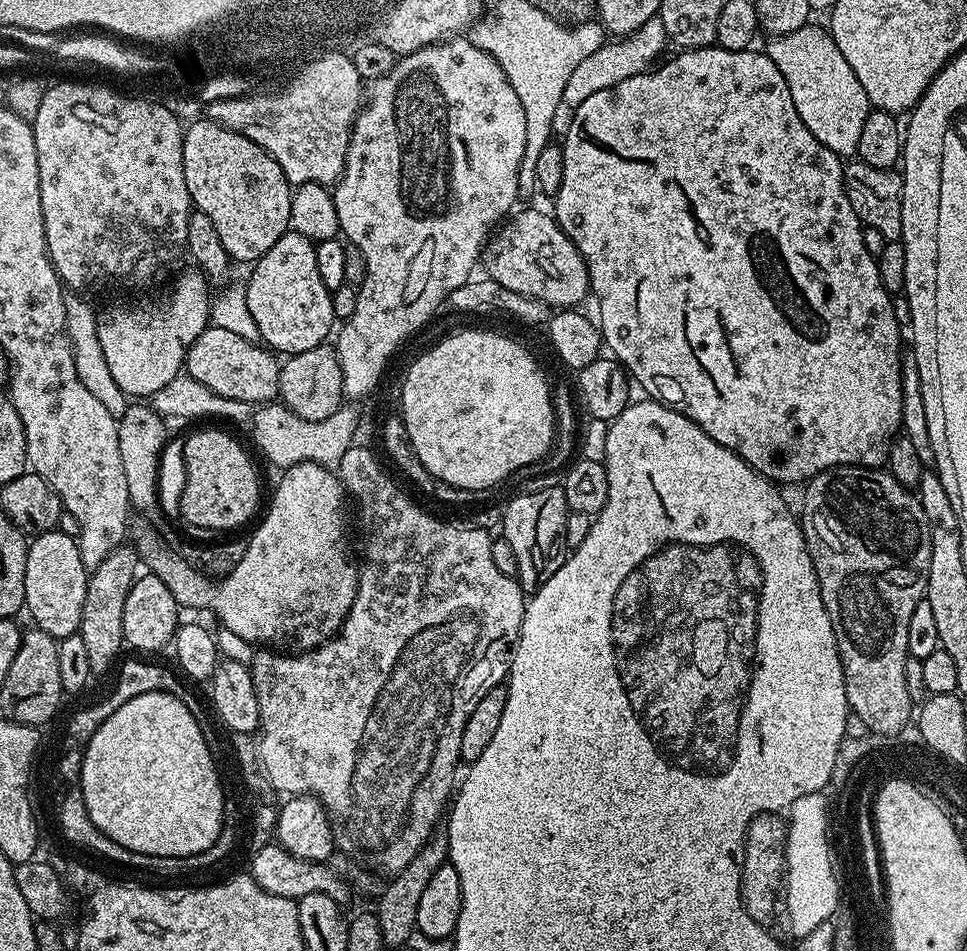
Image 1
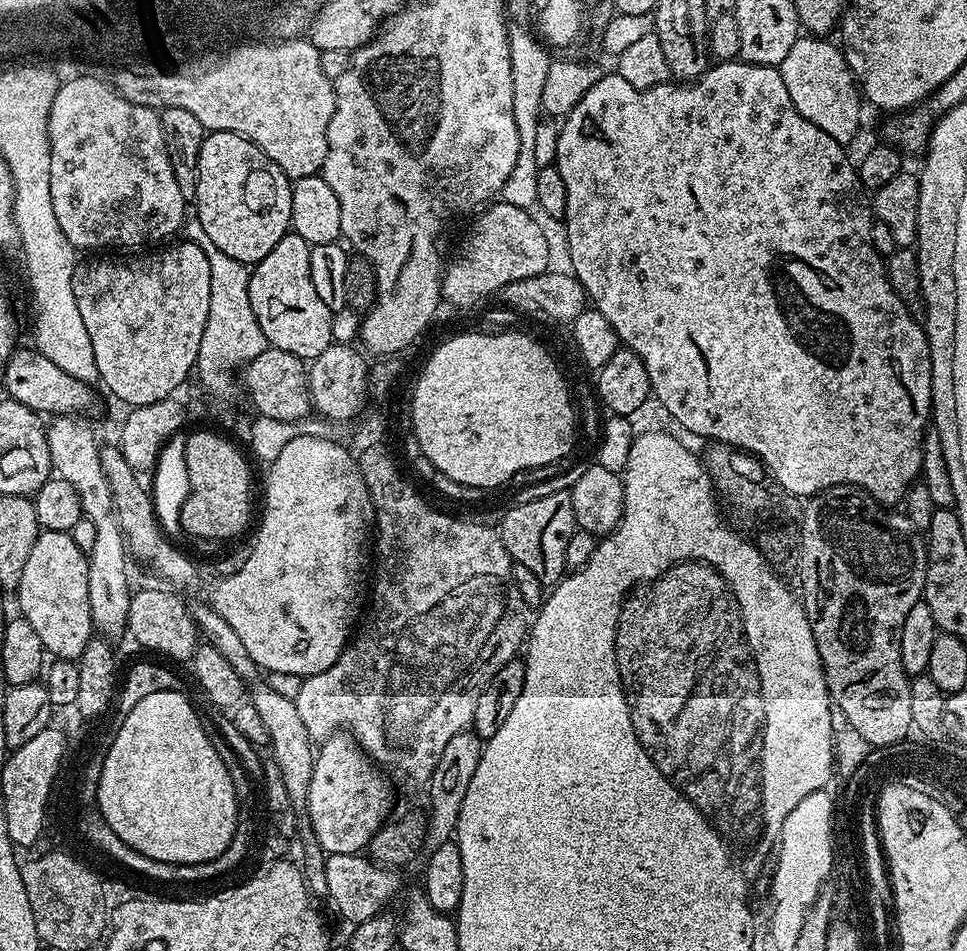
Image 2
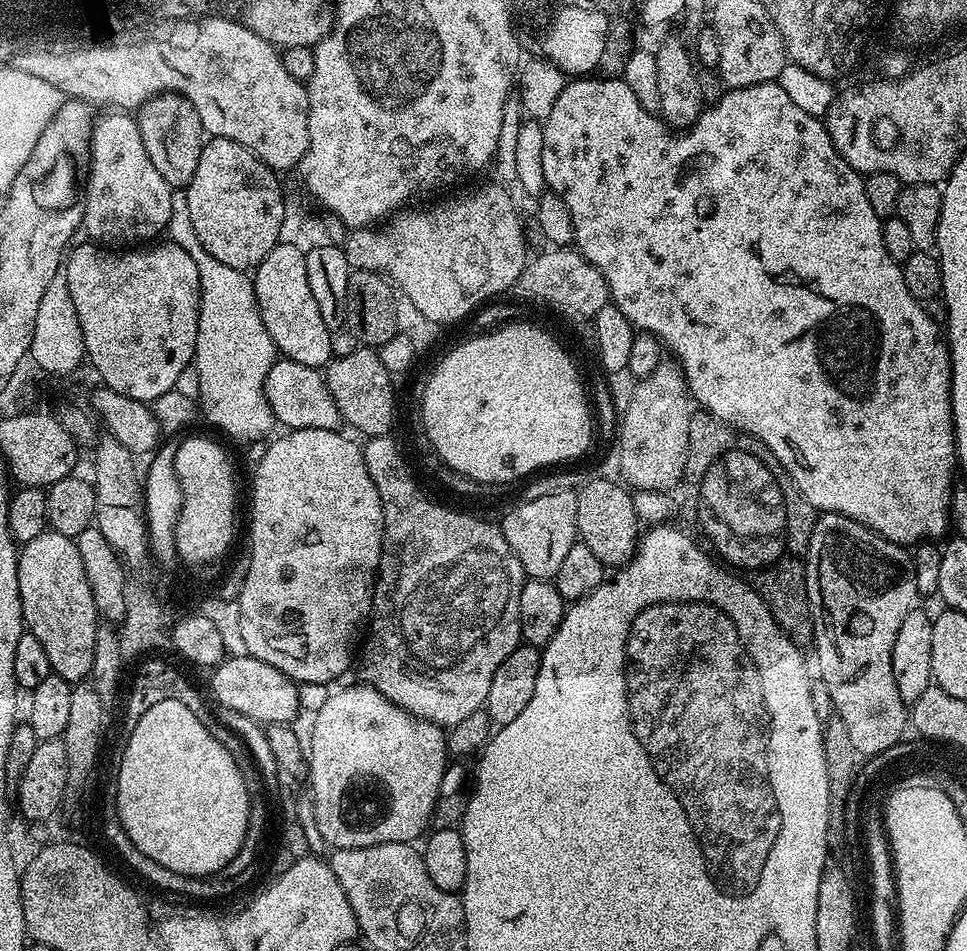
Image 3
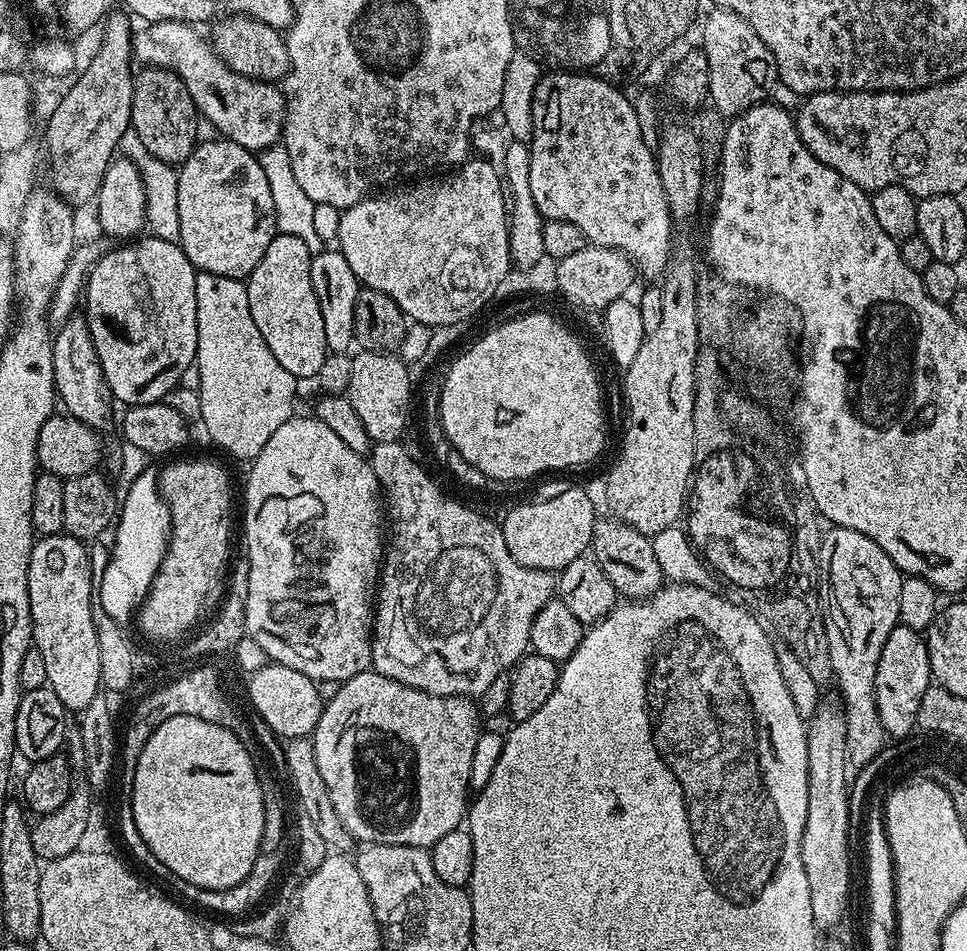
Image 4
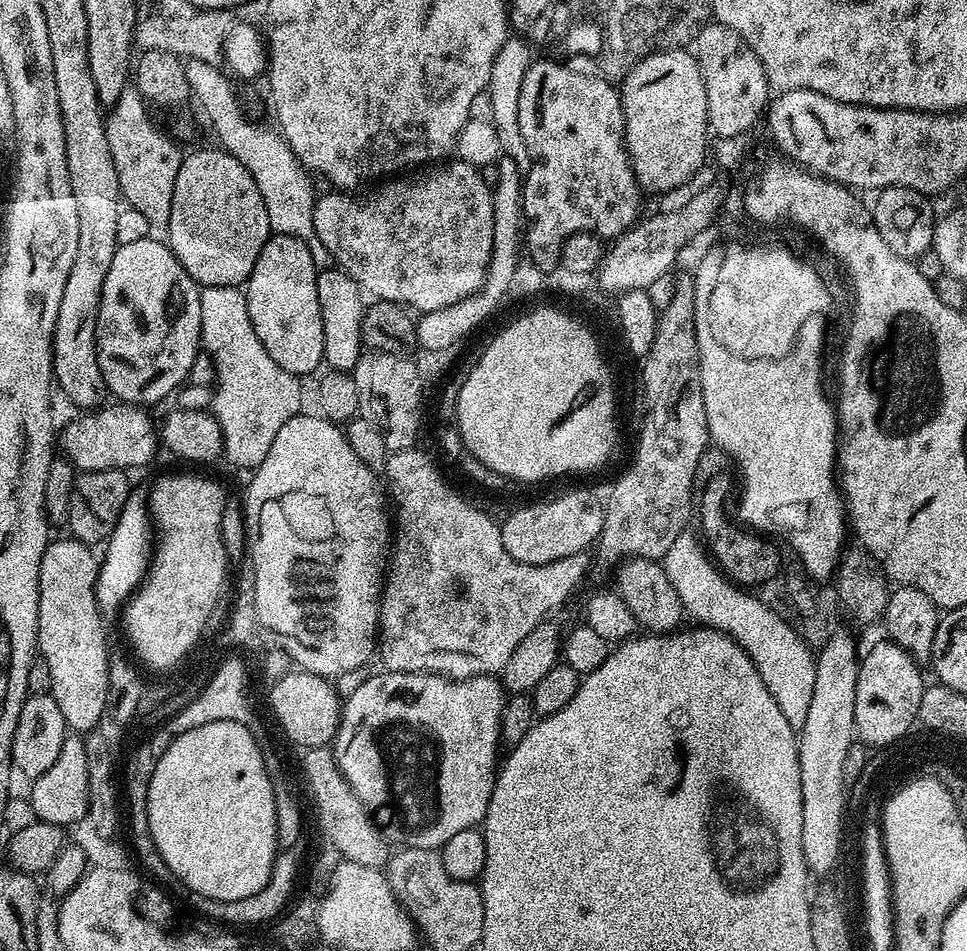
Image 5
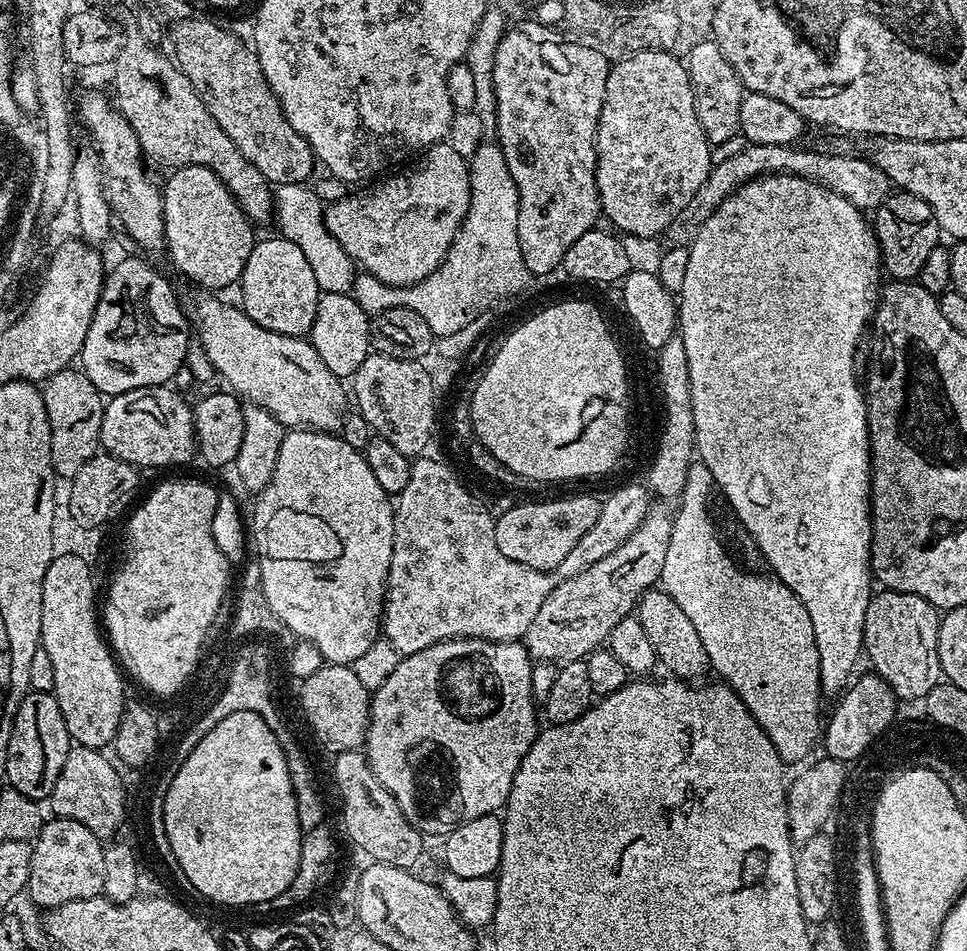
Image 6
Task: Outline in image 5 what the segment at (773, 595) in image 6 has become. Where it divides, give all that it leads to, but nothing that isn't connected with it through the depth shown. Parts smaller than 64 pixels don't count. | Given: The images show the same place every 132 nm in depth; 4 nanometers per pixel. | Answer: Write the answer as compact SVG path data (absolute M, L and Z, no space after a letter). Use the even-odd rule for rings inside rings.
M691 534L674 538L674 546L670 546L670 550L664 555L662 561L670 582L674 582L674 590L678 590L678 598L682 598L685 613L691 619L692 616L696 619L693 621L731 636L744 647L745 652L754 662L762 682L766 682L774 702L778 702L782 714L786 714L786 720L792 724L792 727L799 730L806 722L806 713L810 711L810 696L814 694L816 656L813 649L809 648L806 641L797 634L795 628L789 626L782 618L778 618L778 614L774 614L774 610L770 610L770 606L766 606L758 598L751 596L749 592L744 592L741 588L733 586L716 569L715 564L706 555L701 541L697 540Z

